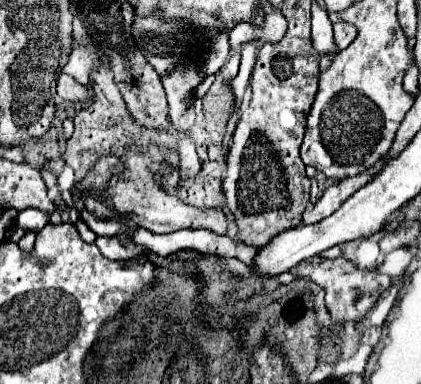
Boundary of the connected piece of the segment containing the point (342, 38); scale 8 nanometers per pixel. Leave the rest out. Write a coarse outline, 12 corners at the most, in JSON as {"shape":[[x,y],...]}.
{"shape":[[339,22],[335,42],[341,50],[355,40],[355,26]]}

